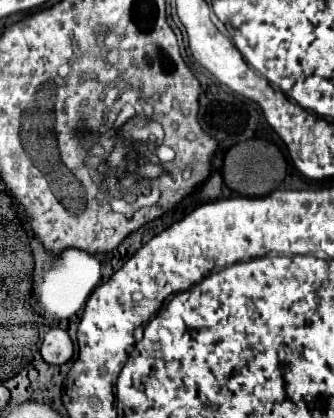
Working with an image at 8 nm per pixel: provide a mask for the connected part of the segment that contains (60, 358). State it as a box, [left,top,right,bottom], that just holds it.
[42,330,74,364]

